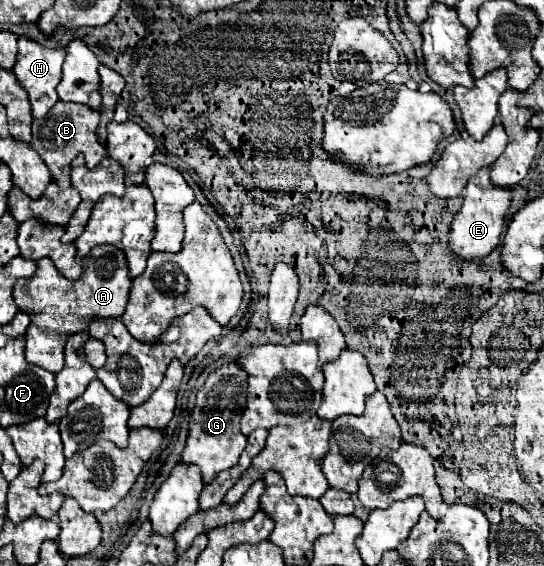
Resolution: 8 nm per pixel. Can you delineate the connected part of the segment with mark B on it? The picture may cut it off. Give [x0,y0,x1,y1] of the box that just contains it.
[30,101,106,189]

